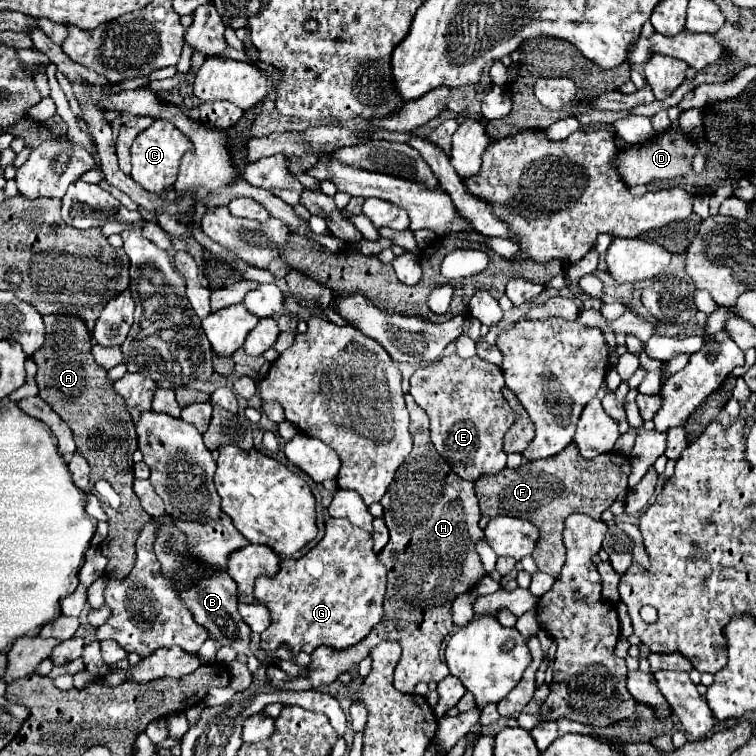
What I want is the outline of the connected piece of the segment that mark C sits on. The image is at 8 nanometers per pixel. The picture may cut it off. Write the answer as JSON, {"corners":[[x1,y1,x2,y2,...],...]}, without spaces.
{"corners":[[156,119,132,143,132,151,130,151,130,155,132,155,132,173,130,175,146,191,164,193,170,185,174,185,176,175,178,175,178,167,180,167,180,159,188,151,192,151,192,145,188,141,188,137,182,131,178,131,170,121]]}

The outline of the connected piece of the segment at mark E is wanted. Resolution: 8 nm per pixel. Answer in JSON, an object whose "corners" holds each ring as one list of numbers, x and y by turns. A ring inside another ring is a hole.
{"corners":[[450,355,416,369,414,375,410,377,410,395,430,417,430,439,436,451,450,463,450,467,462,479,476,481,482,473,496,473,506,467,506,453,502,451,502,439,508,427,514,425,516,415,512,407,504,401,502,387,504,387,502,371,480,357,462,359,458,355]]}

